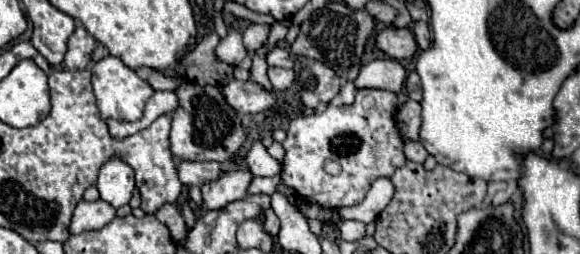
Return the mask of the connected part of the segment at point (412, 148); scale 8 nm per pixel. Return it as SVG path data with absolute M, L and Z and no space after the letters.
M405 142L405 156L411 162L425 162L425 158L429 156L429 152L421 146L421 142Z

